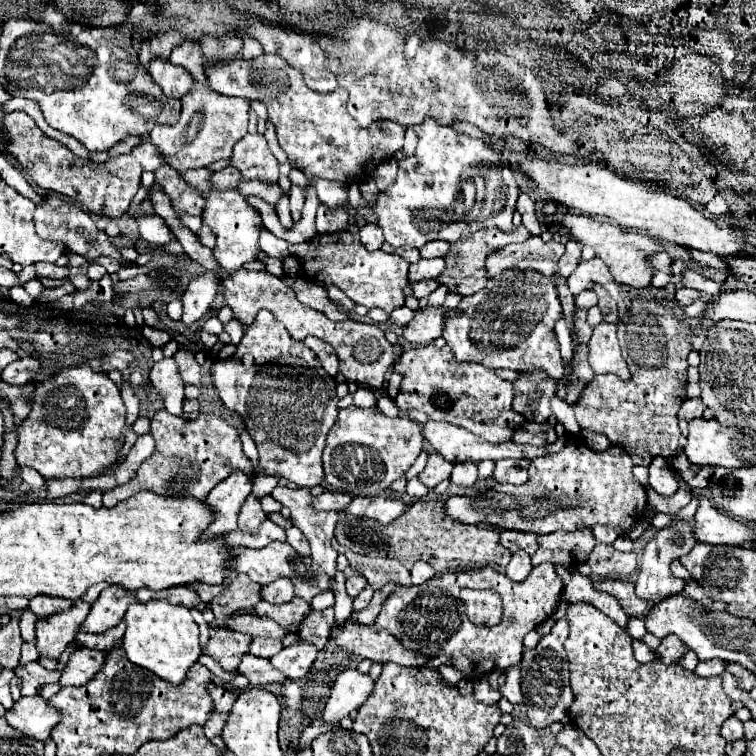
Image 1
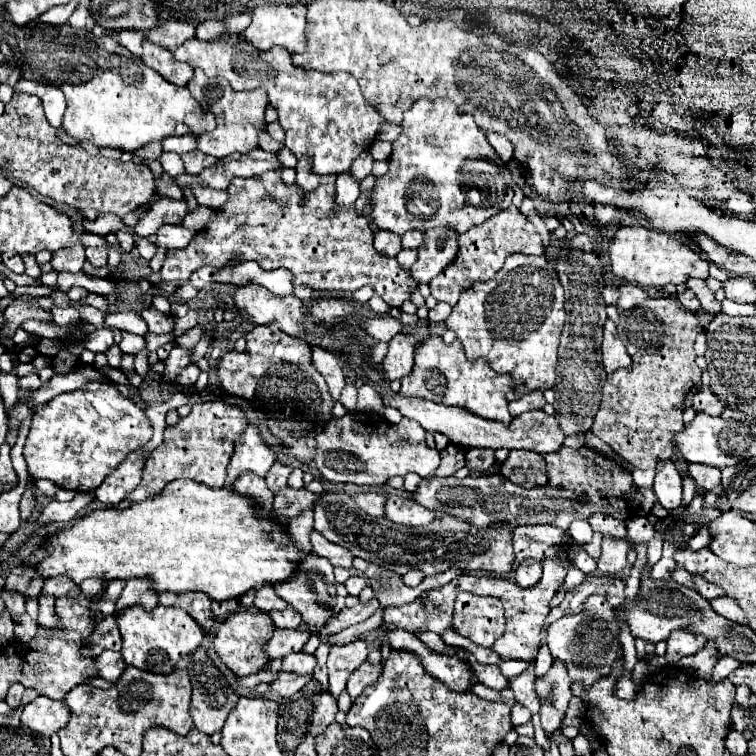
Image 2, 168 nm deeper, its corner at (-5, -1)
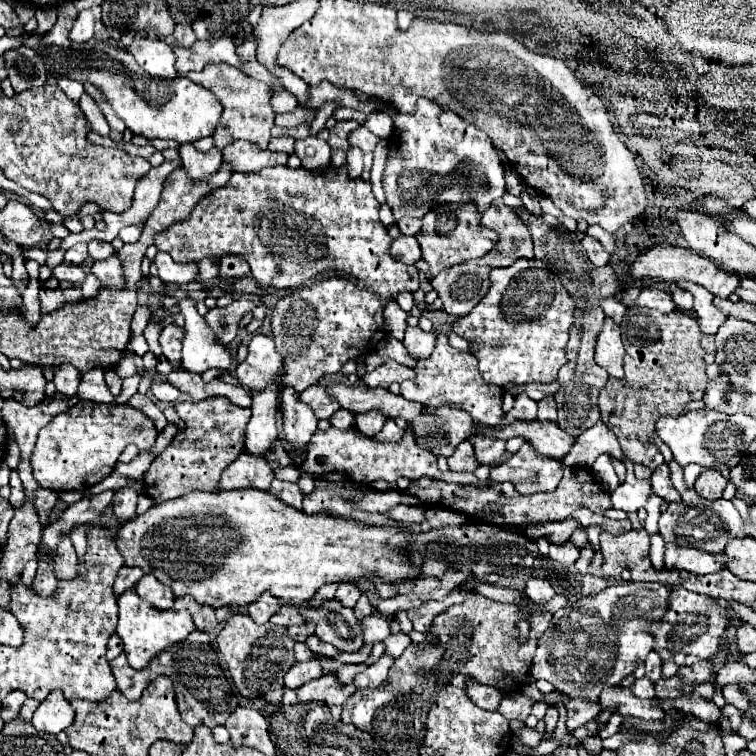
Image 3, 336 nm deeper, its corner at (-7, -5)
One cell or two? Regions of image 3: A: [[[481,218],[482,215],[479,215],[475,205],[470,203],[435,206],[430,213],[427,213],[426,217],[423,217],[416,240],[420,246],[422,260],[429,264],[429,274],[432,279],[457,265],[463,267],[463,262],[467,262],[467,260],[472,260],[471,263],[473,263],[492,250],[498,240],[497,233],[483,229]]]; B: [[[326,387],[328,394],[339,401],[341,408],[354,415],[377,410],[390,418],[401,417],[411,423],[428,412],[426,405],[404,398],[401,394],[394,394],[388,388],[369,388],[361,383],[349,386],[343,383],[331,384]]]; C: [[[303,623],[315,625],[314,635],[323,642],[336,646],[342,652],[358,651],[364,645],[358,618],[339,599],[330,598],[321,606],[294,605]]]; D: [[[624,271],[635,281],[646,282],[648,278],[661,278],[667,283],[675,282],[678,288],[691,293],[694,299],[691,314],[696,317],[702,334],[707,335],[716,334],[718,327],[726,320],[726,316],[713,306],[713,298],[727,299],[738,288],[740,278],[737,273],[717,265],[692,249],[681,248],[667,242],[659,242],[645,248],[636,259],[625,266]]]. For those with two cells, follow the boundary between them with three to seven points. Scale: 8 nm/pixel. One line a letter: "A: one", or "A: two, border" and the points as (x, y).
A: one
B: one
C: one
D: two, border (677, 283), (683, 279), (693, 281), (706, 288), (714, 296)

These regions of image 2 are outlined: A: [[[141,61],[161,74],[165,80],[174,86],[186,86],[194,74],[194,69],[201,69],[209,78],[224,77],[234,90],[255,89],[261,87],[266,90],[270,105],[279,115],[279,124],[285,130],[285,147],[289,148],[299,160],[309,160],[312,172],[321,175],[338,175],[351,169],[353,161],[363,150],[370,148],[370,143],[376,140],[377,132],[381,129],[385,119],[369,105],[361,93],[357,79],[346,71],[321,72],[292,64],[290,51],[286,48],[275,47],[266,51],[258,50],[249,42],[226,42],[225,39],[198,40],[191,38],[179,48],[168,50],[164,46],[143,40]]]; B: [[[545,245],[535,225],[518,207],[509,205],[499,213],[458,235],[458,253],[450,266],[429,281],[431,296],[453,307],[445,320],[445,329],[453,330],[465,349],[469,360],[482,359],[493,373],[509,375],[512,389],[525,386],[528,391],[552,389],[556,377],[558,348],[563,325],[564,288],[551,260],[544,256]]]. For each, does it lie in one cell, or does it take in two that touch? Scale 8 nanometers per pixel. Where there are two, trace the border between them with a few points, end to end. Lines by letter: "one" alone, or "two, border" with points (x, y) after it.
A: two, border (172, 50), (171, 53), (178, 60), (185, 61), (193, 69)
B: two, border (543, 255), (511, 253), (493, 276), (478, 280), (466, 289), (458, 297), (454, 307)

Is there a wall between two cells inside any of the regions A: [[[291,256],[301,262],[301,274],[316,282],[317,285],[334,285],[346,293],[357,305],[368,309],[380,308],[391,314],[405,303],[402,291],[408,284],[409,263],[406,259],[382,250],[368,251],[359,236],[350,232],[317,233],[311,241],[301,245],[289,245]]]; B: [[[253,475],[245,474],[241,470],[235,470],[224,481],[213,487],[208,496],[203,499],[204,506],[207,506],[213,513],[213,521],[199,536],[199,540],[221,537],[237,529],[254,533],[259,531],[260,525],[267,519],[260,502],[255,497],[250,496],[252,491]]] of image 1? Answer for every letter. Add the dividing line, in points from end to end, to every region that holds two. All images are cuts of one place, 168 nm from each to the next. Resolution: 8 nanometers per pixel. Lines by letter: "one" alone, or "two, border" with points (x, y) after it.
A: one
B: two, border (249, 496), (239, 507), (236, 517), (237, 527)

